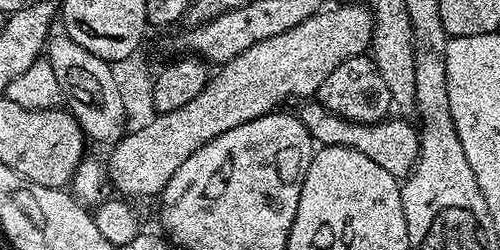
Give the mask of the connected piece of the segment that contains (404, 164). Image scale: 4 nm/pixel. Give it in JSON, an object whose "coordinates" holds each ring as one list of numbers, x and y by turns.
{"coordinates":[[306,101,297,108,296,114,314,138,315,144,322,147,347,147,356,149,356,153,364,153,371,161,376,161,380,169,392,173,392,177,404,181,414,169,414,162,418,160,418,127,410,124,406,117,387,117,378,123,356,123,336,113,332,113,323,103]]}

